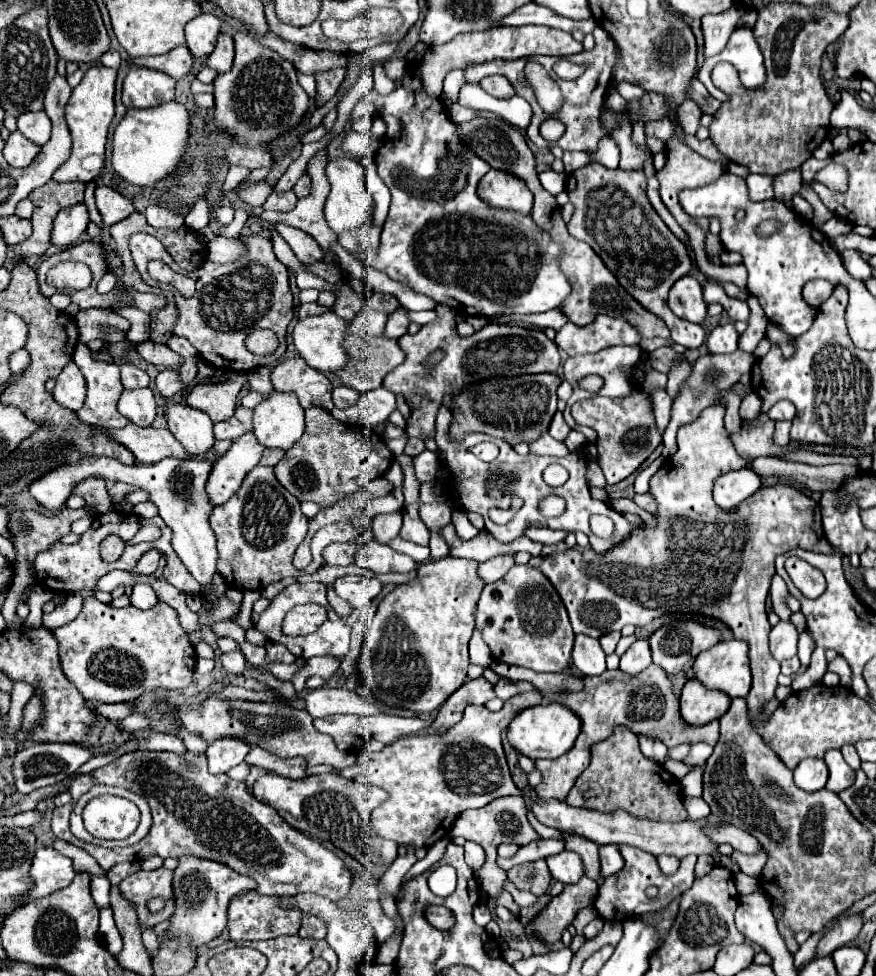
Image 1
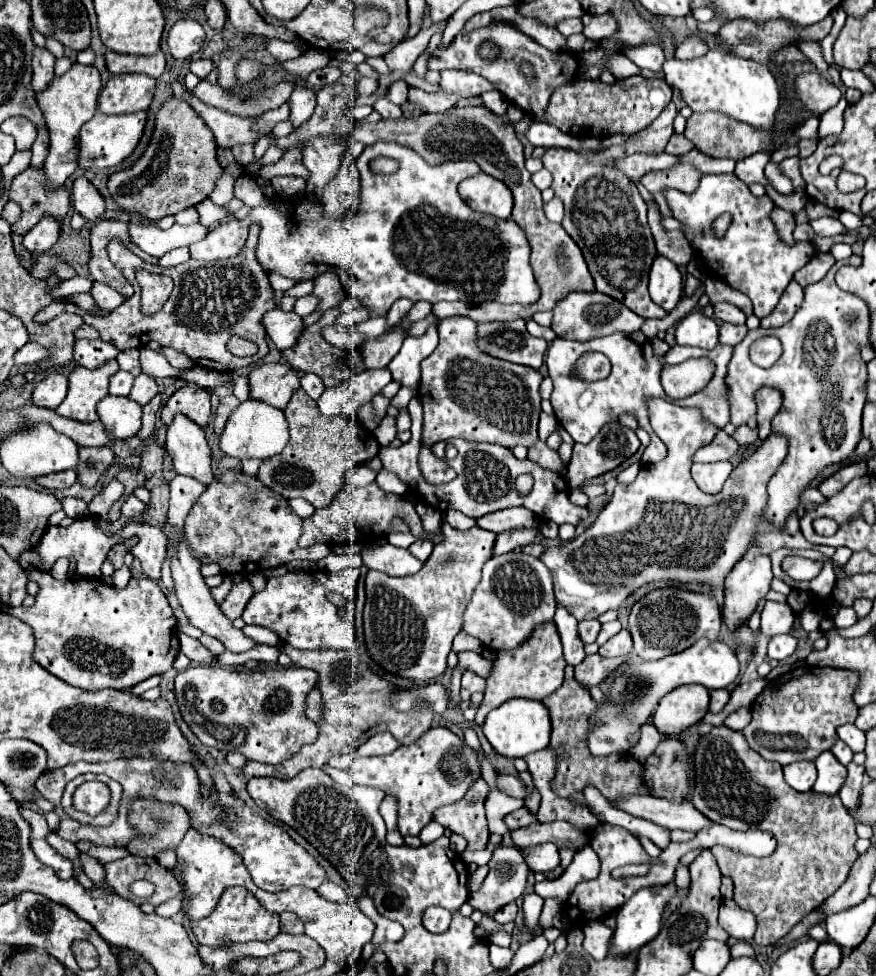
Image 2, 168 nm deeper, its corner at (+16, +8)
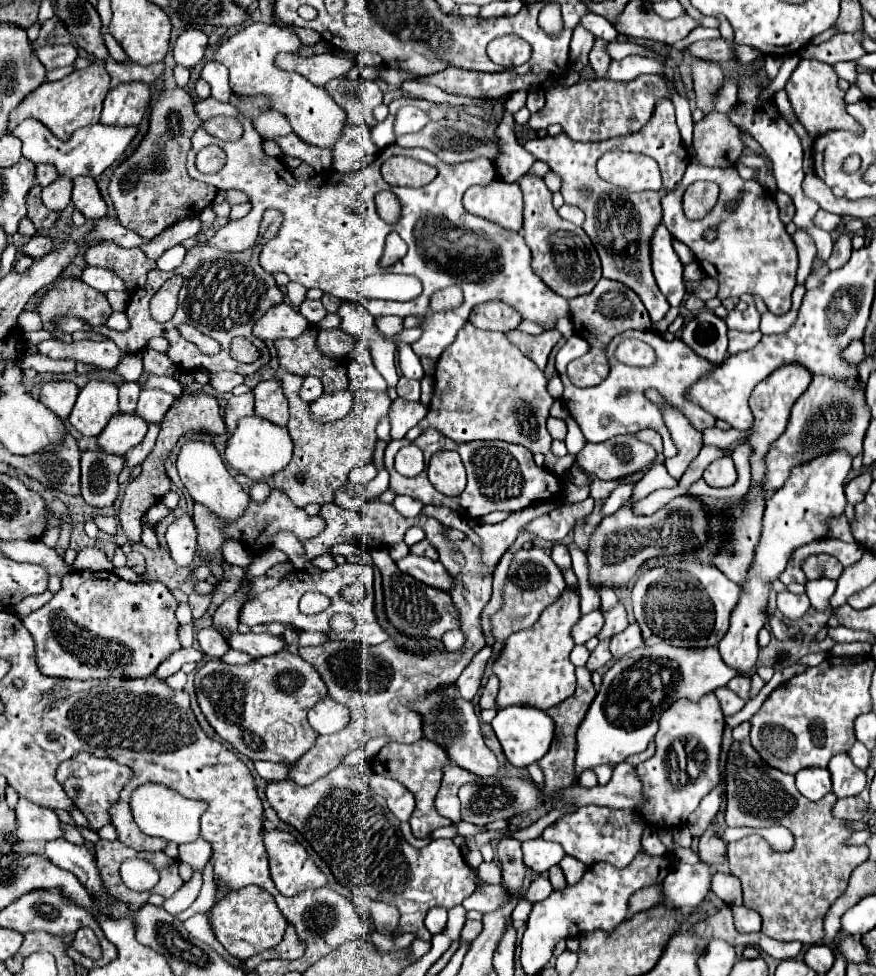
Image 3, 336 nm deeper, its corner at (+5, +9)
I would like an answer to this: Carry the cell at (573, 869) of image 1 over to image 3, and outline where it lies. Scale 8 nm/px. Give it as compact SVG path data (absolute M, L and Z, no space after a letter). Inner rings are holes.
M543 838L523 842L523 862L527 868L531 868L537 874L547 872L551 866L559 864L563 856L565 852L559 844L547 842Z

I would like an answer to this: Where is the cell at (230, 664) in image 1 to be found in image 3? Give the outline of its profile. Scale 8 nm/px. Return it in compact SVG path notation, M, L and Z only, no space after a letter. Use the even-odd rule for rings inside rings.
M205 628L205 630L199 630L197 632L197 642L201 646L201 652L205 656L211 656L211 658L221 658L229 646L227 646L227 640L221 638L221 634L213 628Z

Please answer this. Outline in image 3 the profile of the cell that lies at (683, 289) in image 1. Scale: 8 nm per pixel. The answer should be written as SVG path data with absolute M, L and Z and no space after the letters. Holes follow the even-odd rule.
M661 222L651 236L651 266L659 290L665 294L671 306L679 306L685 296L683 264L673 250L673 236Z

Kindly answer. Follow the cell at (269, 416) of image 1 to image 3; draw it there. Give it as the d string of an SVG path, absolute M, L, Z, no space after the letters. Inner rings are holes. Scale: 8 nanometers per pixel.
M247 416L239 422L225 450L225 460L229 462L229 466L245 474L253 482L265 482L267 478L281 472L291 462L291 456L293 456L293 442L287 434L287 428L275 426L273 422L263 422L255 416Z

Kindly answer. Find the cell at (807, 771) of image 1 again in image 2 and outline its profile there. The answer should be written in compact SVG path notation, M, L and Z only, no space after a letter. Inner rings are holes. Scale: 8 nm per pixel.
M794 761L784 767L784 781L796 791L810 791L816 781L814 761Z

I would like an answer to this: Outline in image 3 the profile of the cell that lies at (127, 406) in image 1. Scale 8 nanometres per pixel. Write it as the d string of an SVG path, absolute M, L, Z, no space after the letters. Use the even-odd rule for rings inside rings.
M117 414L97 436L97 446L101 452L123 456L135 448L147 434L147 424L137 414Z

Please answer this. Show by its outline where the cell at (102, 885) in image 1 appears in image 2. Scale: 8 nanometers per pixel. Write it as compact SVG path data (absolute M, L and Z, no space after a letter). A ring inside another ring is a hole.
M50 833L50 837L46 839L60 855L64 855L68 861L72 861L72 865L74 865L74 875L80 875L82 873L82 859L80 859L80 849L74 845L74 843L68 843L66 839L60 839L60 837L56 837L54 833Z

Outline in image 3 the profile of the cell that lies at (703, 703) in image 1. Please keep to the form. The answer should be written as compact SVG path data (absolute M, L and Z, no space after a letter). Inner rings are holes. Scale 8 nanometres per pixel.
M713 694L699 702L679 700L659 720L659 732L655 736L655 754L637 764L637 778L643 784L643 806L637 812L653 828L679 828L687 822L705 794L709 794L721 780L719 754L725 728L725 716Z

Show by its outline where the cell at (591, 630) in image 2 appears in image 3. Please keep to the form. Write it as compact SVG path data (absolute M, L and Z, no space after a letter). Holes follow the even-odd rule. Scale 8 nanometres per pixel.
M591 612L587 616L581 616L579 622L571 628L571 638L575 644L585 644L589 638L593 638L603 626L603 616L601 612Z

